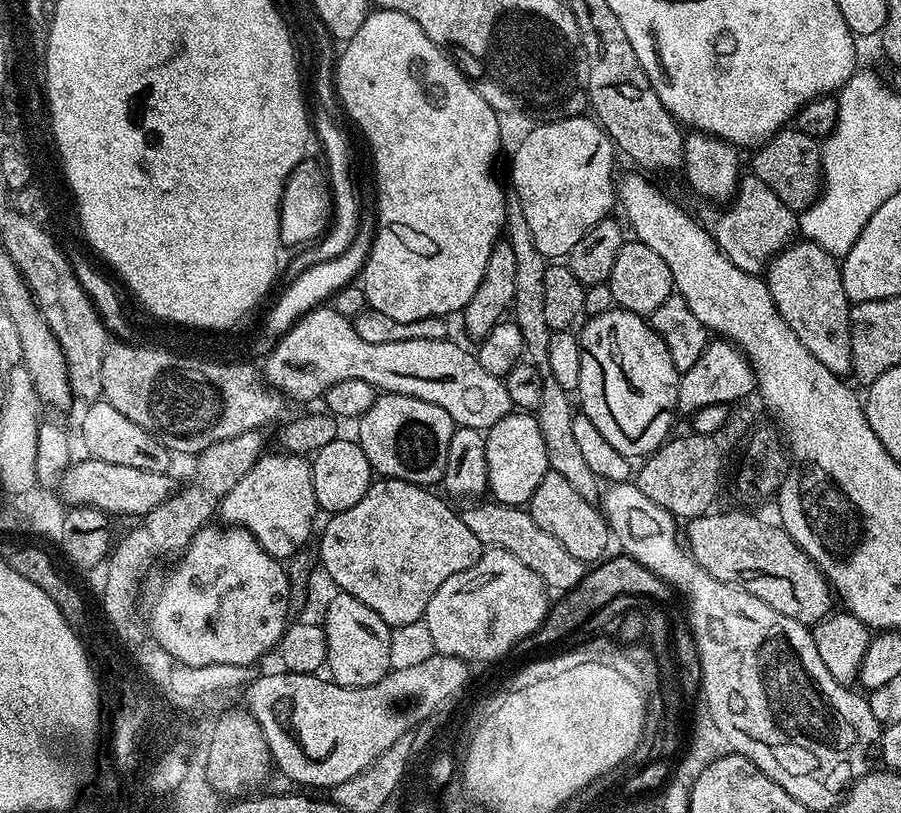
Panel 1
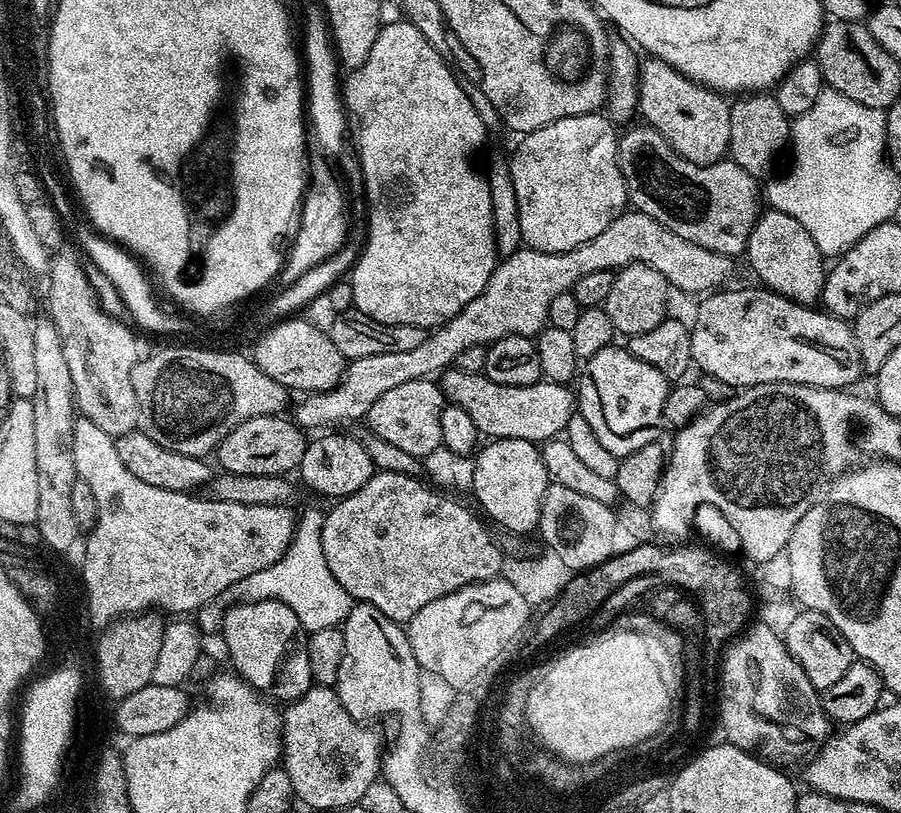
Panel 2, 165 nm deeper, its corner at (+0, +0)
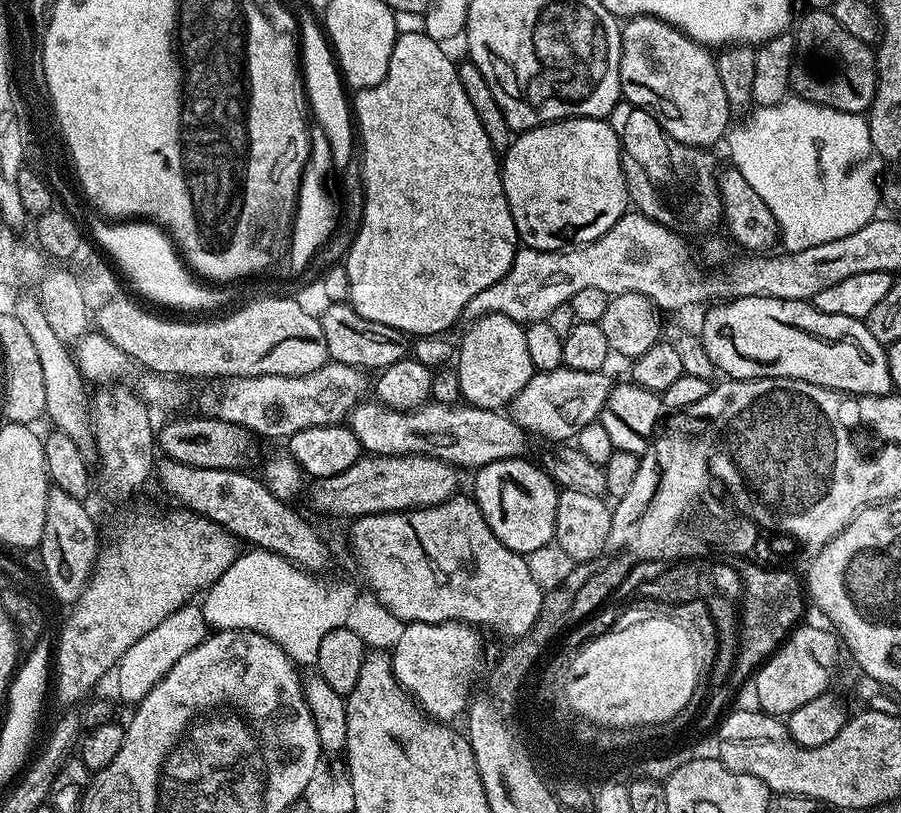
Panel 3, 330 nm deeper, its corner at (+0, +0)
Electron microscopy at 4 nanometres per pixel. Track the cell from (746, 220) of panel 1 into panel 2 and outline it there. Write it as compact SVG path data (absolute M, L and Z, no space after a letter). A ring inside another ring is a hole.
M647 126L632 128L621 135L618 140L620 169L628 187L628 199L635 211L654 218L666 230L678 234L678 238L694 242L694 246L702 246L711 252L733 258L745 255L748 239L754 230L756 220L762 211L762 188L757 177L750 175L742 166L738 166L731 158L718 161L717 164L695 164L673 152L668 140L662 138L658 130Z

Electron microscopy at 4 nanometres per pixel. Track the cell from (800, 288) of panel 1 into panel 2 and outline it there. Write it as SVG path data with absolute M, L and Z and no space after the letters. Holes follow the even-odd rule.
M775 210L761 211L748 239L747 260L760 279L757 281L779 296L812 306L824 295L826 258L818 250L818 242L810 238L806 226L802 226L798 218L790 218L790 214Z

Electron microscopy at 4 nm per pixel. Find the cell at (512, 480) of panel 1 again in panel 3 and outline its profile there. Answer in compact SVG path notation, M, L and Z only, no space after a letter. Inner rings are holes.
M499 460L475 469L474 499L482 510L490 530L510 550L527 554L553 543L556 527L554 514L558 510L560 492L551 475L544 473L530 460Z

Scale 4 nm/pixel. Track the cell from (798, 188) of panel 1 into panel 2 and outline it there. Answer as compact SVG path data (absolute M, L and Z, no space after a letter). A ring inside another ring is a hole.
M740 94L731 101L728 151L731 160L750 175L757 178L767 177L767 172L775 166L776 159L783 152L785 155L791 135L790 117L784 113L782 106L778 106L775 95Z

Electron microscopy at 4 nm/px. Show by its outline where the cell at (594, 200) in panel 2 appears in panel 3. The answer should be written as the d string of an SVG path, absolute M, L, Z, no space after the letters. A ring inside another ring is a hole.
M590 116L556 120L519 133L503 153L504 193L523 247L558 252L569 246L589 244L602 238L602 234L629 211L628 184L620 163L620 138L617 129L608 123L607 119Z

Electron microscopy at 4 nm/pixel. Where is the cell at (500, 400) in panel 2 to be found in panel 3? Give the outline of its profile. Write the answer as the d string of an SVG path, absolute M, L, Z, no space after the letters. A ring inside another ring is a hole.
M563 366L549 372L536 372L530 378L530 382L526 382L526 386L522 386L522 390L512 400L510 405L512 421L533 437L545 436L548 440L571 441L578 434L578 430L582 430L582 426L597 420L600 411L607 405L610 383L608 384L604 375L603 371L583 372Z

